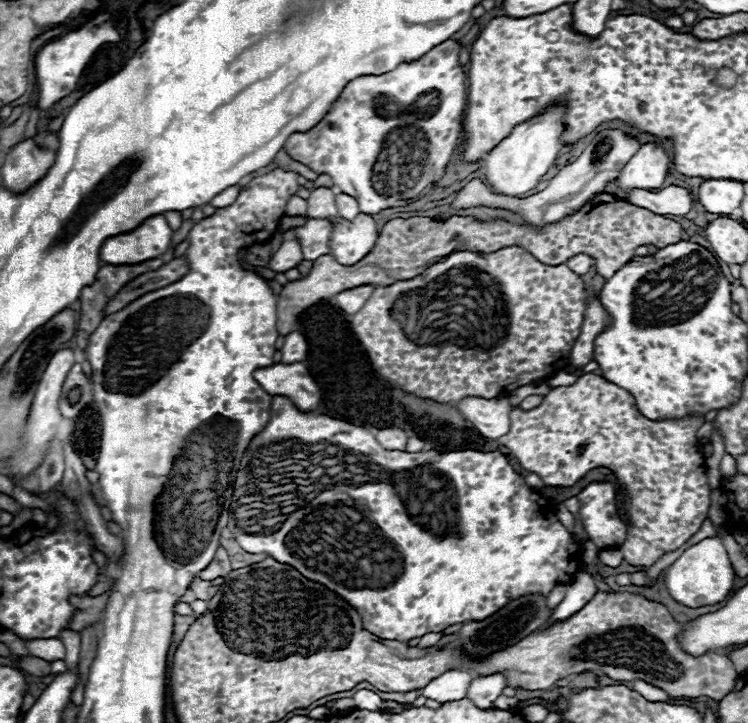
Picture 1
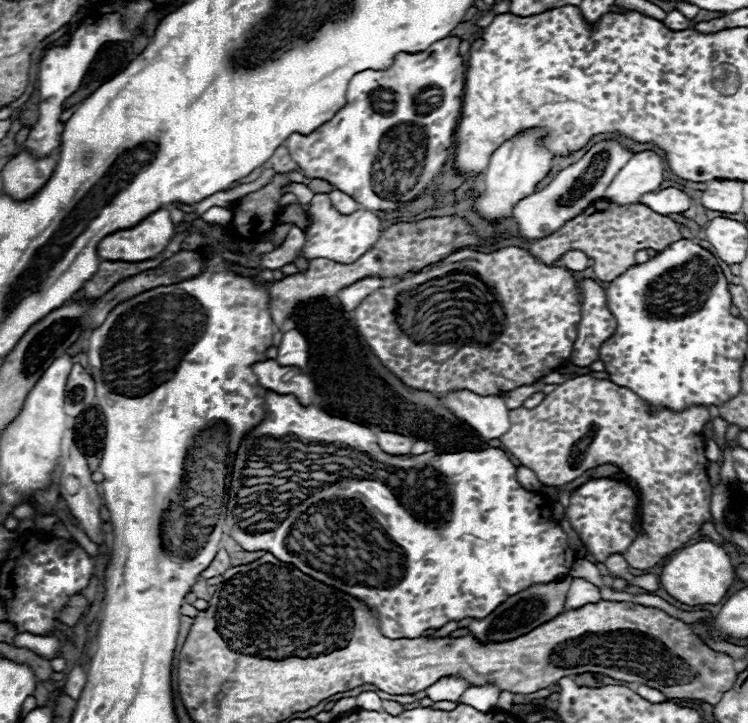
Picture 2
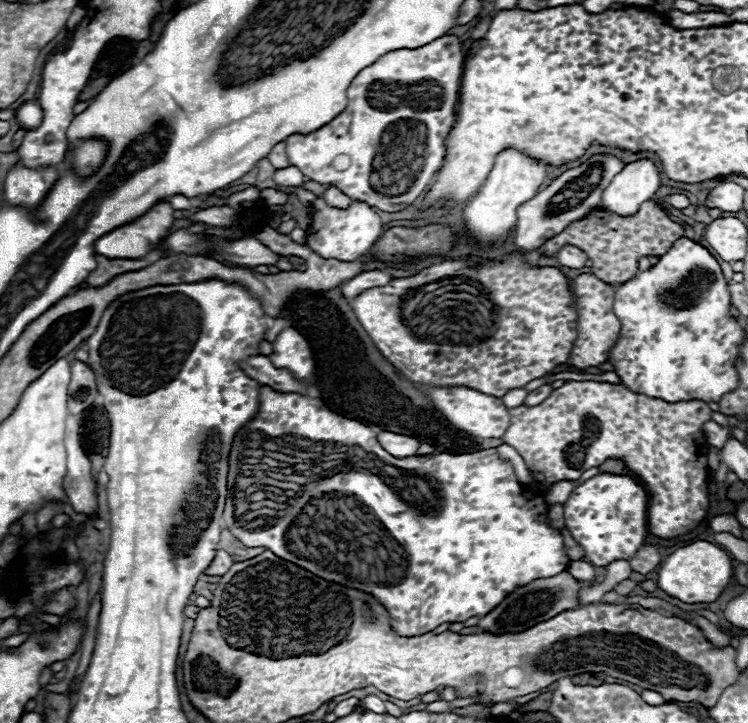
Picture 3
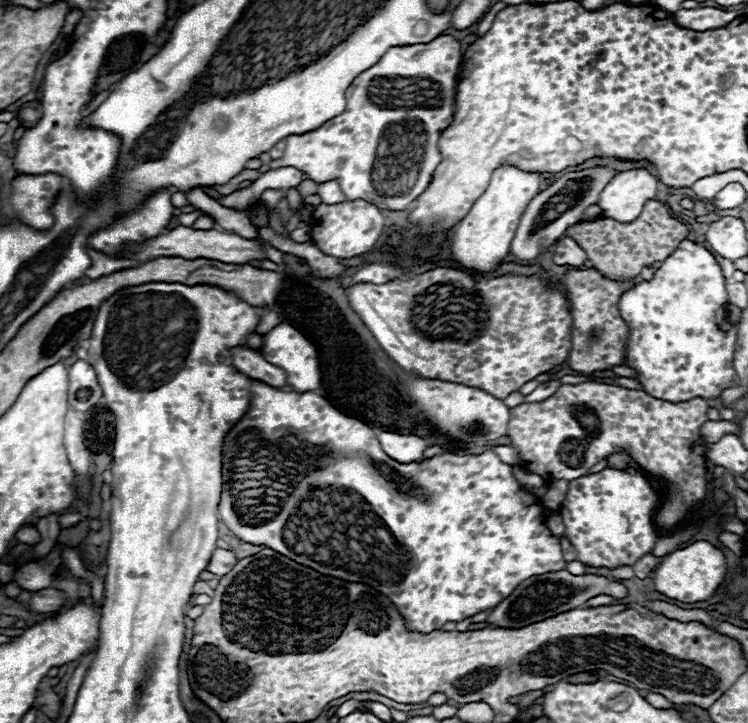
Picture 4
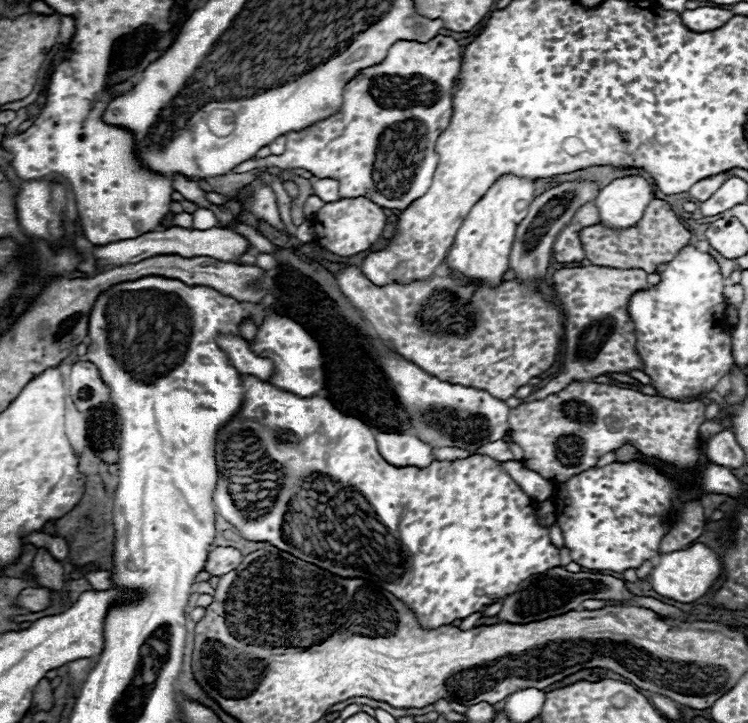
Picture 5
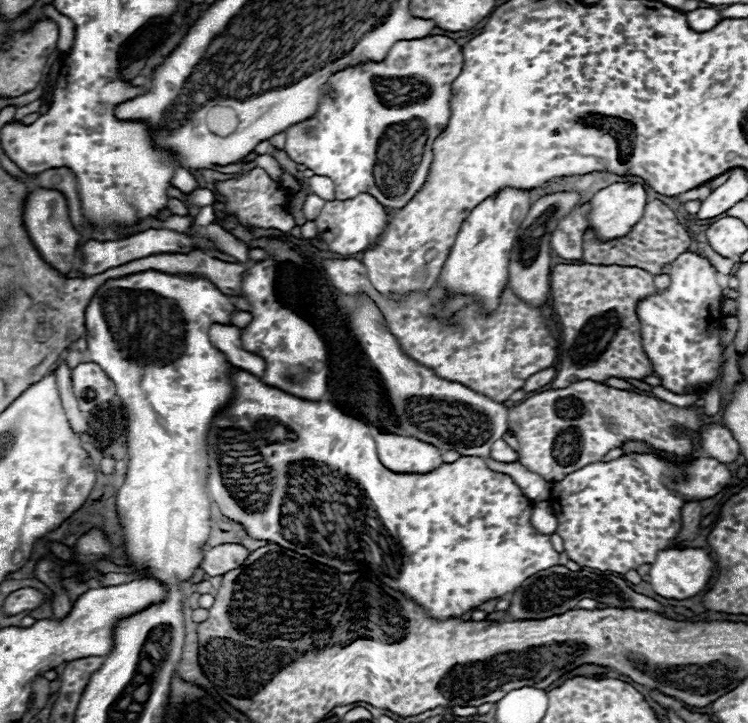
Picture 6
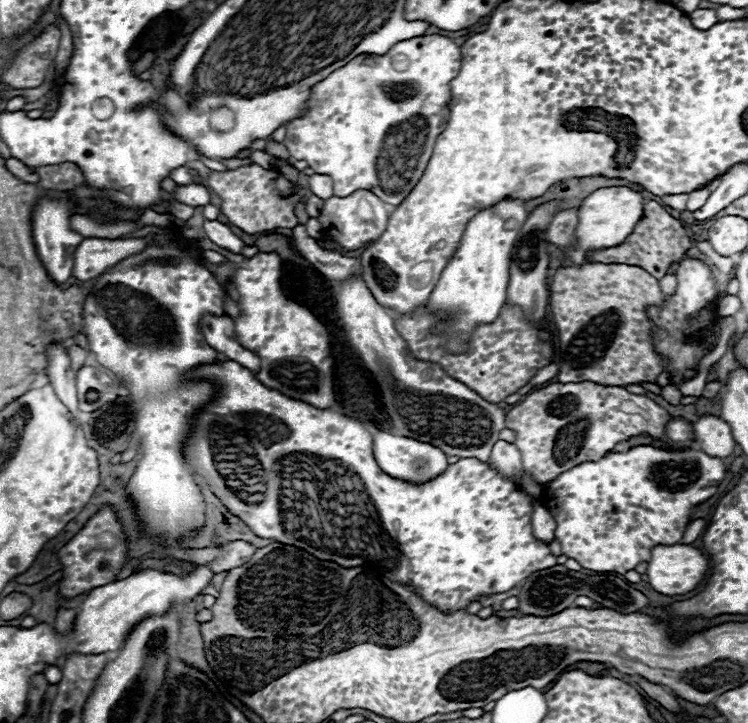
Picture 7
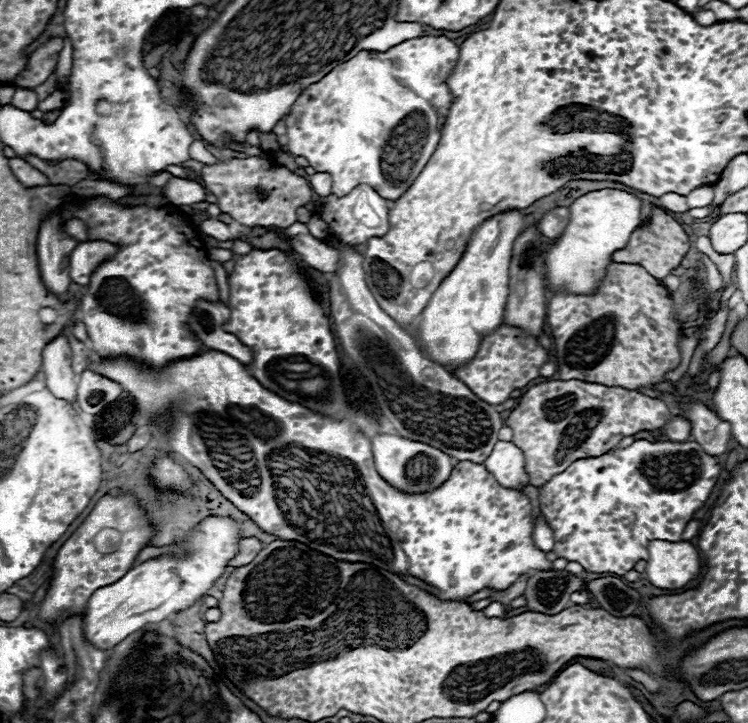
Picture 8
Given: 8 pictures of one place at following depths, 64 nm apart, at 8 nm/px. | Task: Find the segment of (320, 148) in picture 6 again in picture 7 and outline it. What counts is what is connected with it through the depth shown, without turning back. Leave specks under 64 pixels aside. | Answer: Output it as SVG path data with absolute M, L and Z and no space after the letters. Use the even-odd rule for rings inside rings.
M418 36L414 40L402 40L398 44L394 44L394 48L390 48L384 56L374 56L374 54L360 54L354 60L350 60L346 66L334 70L332 74L328 74L322 82L312 86L312 94L308 98L308 106L306 112L300 118L294 118L286 124L286 148L290 152L290 156L298 158L298 160L306 160L308 166L316 172L316 174L328 174L334 180L334 196L350 196L354 190L358 188L370 188L382 202L398 206L414 188L414 184L418 184L422 172L428 166L428 160L432 156L434 150L434 142L440 136L440 132L444 130L446 122L448 122L448 104L450 104L450 80L458 74L460 70L460 46L456 46L452 40L448 40L446 36Z

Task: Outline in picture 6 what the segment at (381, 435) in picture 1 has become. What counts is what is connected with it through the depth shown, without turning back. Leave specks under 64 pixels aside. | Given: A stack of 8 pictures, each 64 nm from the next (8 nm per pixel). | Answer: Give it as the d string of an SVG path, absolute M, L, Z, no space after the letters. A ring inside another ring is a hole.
M374 434L380 462L398 474L428 474L444 464L442 452L412 436Z

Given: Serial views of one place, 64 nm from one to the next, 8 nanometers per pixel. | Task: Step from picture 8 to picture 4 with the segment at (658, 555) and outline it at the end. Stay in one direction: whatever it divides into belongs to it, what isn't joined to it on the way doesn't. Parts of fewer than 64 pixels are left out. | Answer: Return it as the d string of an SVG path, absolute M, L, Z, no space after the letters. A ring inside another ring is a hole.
M694 542L682 550L674 550L672 554L662 556L652 578L654 578L654 588L660 594L666 594L668 598L676 598L680 602L700 602L708 600L716 592L726 572L728 564L718 548L714 548L708 542Z

